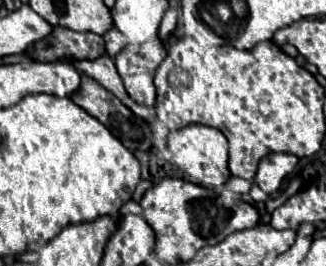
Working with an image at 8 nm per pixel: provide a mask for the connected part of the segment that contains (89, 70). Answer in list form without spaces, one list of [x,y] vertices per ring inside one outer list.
[[[101,55],[97,59],[67,59],[69,63],[75,65],[77,71],[81,71],[83,75],[95,79],[99,85],[103,85],[107,91],[111,91],[115,97],[121,99],[121,103],[129,109],[133,109],[133,113],[137,113],[137,117],[153,123],[153,117],[151,117],[151,109],[145,107],[145,105],[137,105],[125,91],[123,87],[123,81],[117,73],[117,67],[113,63],[113,59],[109,55]]]

